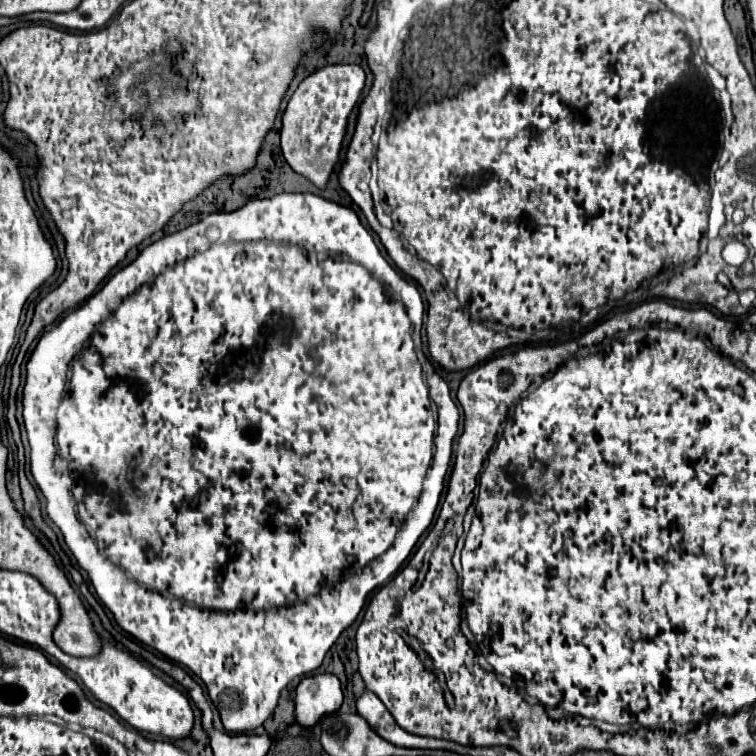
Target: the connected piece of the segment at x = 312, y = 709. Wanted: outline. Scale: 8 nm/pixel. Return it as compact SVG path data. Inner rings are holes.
M313 674L299 682L295 696L295 714L301 726L313 726L321 716L335 712L343 702L341 682L333 674Z

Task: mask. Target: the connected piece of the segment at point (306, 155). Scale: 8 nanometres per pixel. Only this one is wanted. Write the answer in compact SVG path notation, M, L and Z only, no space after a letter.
M331 64L309 74L291 96L283 114L281 150L287 164L319 190L327 188L329 176L339 162L347 134L347 122L365 88L365 70L359 64Z

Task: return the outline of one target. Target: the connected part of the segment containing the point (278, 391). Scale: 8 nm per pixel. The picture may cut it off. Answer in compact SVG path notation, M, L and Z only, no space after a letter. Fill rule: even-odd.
M277 194L277 196L273 196L273 198L265 198L265 200L251 200L251 202L247 202L247 204L245 204L245 206L243 206L243 208L239 208L239 210L235 210L235 212L219 212L219 213L218 213L218 212L216 212L216 213L212 213L212 214L210 214L210 215L207 215L207 216L205 216L205 217L204 217L204 218L202 218L202 219L201 219L201 220L199 220L199 221L198 221L198 222L197 222L197 224L193 224L193 226L189 226L189 228L185 228L185 230L181 230L181 232L177 232L177 234L171 234L171 236L165 236L165 238L161 238L161 240L157 240L157 242L153 242L153 244L151 244L151 246L147 246L147 248L145 248L145 250L143 250L143 252L141 252L141 254L139 254L139 258L137 258L137 260L135 260L135 262L131 262L131 264L129 264L129 266L125 266L125 268L123 268L123 270L119 270L119 272L117 272L117 274L115 274L115 276L111 276L111 278L109 278L109 280L107 280L107 282L105 282L105 286L103 286L103 288L101 288L101 290L99 290L99 292L95 292L95 294L93 294L93 296L91 296L91 298L87 298L87 300L85 300L85 302L83 302L83 304L81 304L81 306L79 306L79 308L73 308L73 310L71 310L71 312L69 312L69 314L67 314L67 316L65 316L65 318L63 318L63 320L61 320L61 322L57 322L57 324L55 324L55 326L53 326L53 328L51 328L51 330L45 330L45 332L43 332L43 336L41 336L41 338L39 338L39 342L37 342L37 346L35 346L35 350L33 350L33 352L31 352L31 358L29 358L29 362L27 362L27 380L25 380L25 388L23 388L23 420L25 420L25 430L27 430L27 438L29 438L29 446L31 446L31 474L33 474L33 480L35 480L35 484L37 484L37 486L39 486L39 490L41 490L41 492L43 492L43 496L45 496L45 500L47 500L47 506L45 506L45 510L47 510L47 516L49 516L49 520L51 520L51 522L53 522L53 524L55 524L55 526L57 526L57 528L59 528L59 530L61 530L61 534L63 534L63 538L65 538L65 544L67 544L67 546L69 546L69 550L71 550L71 552L73 552L73 556L75 556L75 560L77 560L77 564L79 564L79 566L81 566L81 568L83 568L83 570L85 570L85 572L87 572L87 574L89 574L89 580L91 580L91 584L93 584L93 588L95 588L95 592L97 592L97 596L99 596L99 598L101 598L101 602L103 602L103 604L105 604L105 606L107 606L107 608L109 608L109 610L111 610L111 612L113 612L113 616L115 616L115 620L117 620L117 624L119 624L119 626L121 626L121 628L123 628L123 630L125 630L125 632L129 632L129 634L131 634L131 636L135 636L135 638L137 638L137 640L141 640L141 642L143 642L143 644L147 644L147 646L151 646L151 648L155 648L155 650L157 650L157 651L158 651L158 652L159 652L159 653L161 653L161 654L162 654L162 655L163 655L163 656L165 656L165 657L166 657L166 658L167 658L167 659L168 659L168 660L171 660L171 661L173 661L173 662L177 662L177 664L181 664L181 666L187 666L187 668L189 668L189 670L191 670L191 672L193 672L193 674L195 674L195 676L199 676L199 678L201 678L201 680L203 680L203 682L205 682L205 686L207 686L207 688L209 688L209 696L211 696L211 700L213 700L213 704L215 704L215 706L217 706L217 710L219 710L219 714L221 714L221 720L223 720L223 726L225 726L225 730L227 730L227 732L235 732L235 734L237 734L237 732L251 732L251 730L255 730L255 728L259 728L259 726L261 726L261 724L263 724L263 722L265 722L265 720L267 720L267 718L269 718L269 714L271 714L271 712L273 712L273 710L275 710L275 706L277 706L277 700L279 700L279 694L281 694L281 690L283 690L283 688L285 688L285 686L287 686L287 684L289 684L289 682L291 682L291 680L293 680L293 678L297 678L297 676L301 676L301 674L303 674L303 676L305 676L305 674L309 674L309 672L313 672L313 670L317 670L317 668L319 668L319 666L321 666L321 662L323 662L323 658L325 658L325 654L327 654L327 652L329 652L329 648L331 648L331 646L333 646L333 644L335 644L335 640L337 640L337 638L339 638L339 634L341 634L341 632L343 632L343 630L345 630L345 628L349 628L349 626L351 626L351 624L353 624L353 622L355 622L355 618L357 618L357 616L359 616L359 612L361 612L361 608L363 608L363 606L365 606L365 600L367 600L367 596L369 596L369 592L371 592L371 590L375 590L375 588L377 588L377 586L383 586L383 584L385 584L385 582L387 582L387 580L391 580L391 576L393 576L393 574L395 574L395 572L397 572L397 570L399 570L399 568L401 568L401 564L403 564L403 562L405 562L405 558L407 558L407 556L409 556L409 554L411 554L411 550L413 550L413 548L414 548L414 546L415 546L415 544L416 544L416 543L417 543L417 540L419 540L419 536L421 536L421 534L423 534L423 532L425 532L425 530L427 530L427 528L429 528L429 524L431 524L431 522L433 522L433 516L435 516L435 510L437 510L437 504L439 504L439 498L441 498L441 492L443 492L443 480L445 480L445 474L447 474L447 470L449 470L449 462L451 462L451 454L453 454L453 440L455 440L455 436L457 436L457 432L459 432L459 408L457 408L457 404L455 404L455 402L453 402L453 400L451 400L451 394L449 394L449 386L447 386L447 382L445 382L445 380L443 380L443 378L441 378L441 376L439 376L439 374L437 374L437 372L435 372L435 368L433 368L433 366L431 366L431 362L429 362L429 360L428 360L428 358L427 358L427 357L426 357L426 356L425 356L425 354L424 354L424 353L423 353L423 351L422 351L422 340L421 340L421 328L422 328L422 324L423 324L423 315L424 315L424 312L425 312L425 304L423 304L423 298L421 298L421 294L419 294L419 290L417 290L417 286L415 286L415 284L413 284L413 282L409 282L409 280L407 280L407 278L403 278L403 276L401 276L401 274L399 274L399 272L397 272L397 270L395 270L395 268L393 268L393 266L391 266L391 264L389 264L389 262L387 262L387 260L385 260L385 258L383 258L383 256L381 256L381 252L379 252L379 248L377 248L377 246L375 246L375 242L373 242L373 236L371 236L371 234L369 234L369 232L367 232L367 228L365 228L365 226L363 226L363 224L361 224L361 220L359 220L359 218L357 218L357 214L355 214L355 212L353 212L353 210L349 210L349 208L345 208L345 206L339 206L339 204L335 204L335 202L331 202L331 200L325 200L325 198L321 198L321 196L315 196L315 194ZM151 274L153 274L153 276L155 276L155 278L153 278L153 280L149 280L149 284L143 284L143 282L145 282L145 280L147 280L147 278L149 278L149 276L151 276ZM371 302L377 302L377 304L379 304L379 306L377 306L377 312L379 312L379 314L375 314L375 307L372 307L372 304L371 304ZM71 360L73 360L73 368L71 368L71 380L69 380L69 384L67 384L67 370L69 370L69 362L71 362ZM431 400L433 400L433 402L435 402L435 404L437 404L437 408L439 408L439 410L437 410L437 414L439 414L439 420L435 420L435 410L433 410L433 402L431 402ZM97 488L103 488L103 496L99 496L99 502L97 502L97 504L85 504L85 496L89 496L89 492L97 492ZM353 566L355 566L355 568L357 568L357 572L347 572L347 570L351 570L351 568L353 568Z

